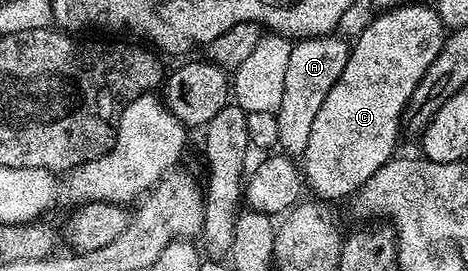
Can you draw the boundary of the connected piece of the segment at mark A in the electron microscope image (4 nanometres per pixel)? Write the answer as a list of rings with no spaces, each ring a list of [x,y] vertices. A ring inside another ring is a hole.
[[[334,34],[301,39],[291,47],[287,71],[284,74],[284,93],[280,108],[275,111],[278,146],[289,157],[301,157],[304,148],[307,147],[312,123],[316,120],[325,97],[347,64],[349,47],[349,43],[343,37]]]

